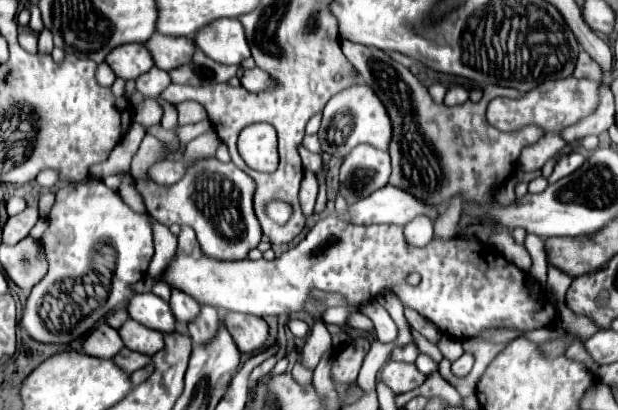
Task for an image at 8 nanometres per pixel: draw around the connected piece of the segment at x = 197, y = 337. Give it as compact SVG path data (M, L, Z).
M201 307L201 315L189 323L189 335L195 345L213 341L219 329L219 313L213 307Z

